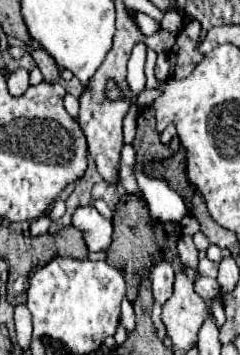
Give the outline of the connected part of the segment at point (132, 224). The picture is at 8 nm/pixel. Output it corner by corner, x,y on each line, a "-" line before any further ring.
127,195
123,197
113,213
113,243
107,249
107,263
117,267
125,281
127,281
127,299
133,301
137,297
139,281
143,275
149,273
149,269
161,261
167,259
173,265
181,267
179,255
177,255
177,241
181,239
181,225
175,223
175,229
169,229
171,223
159,223
149,215
147,203
143,197

